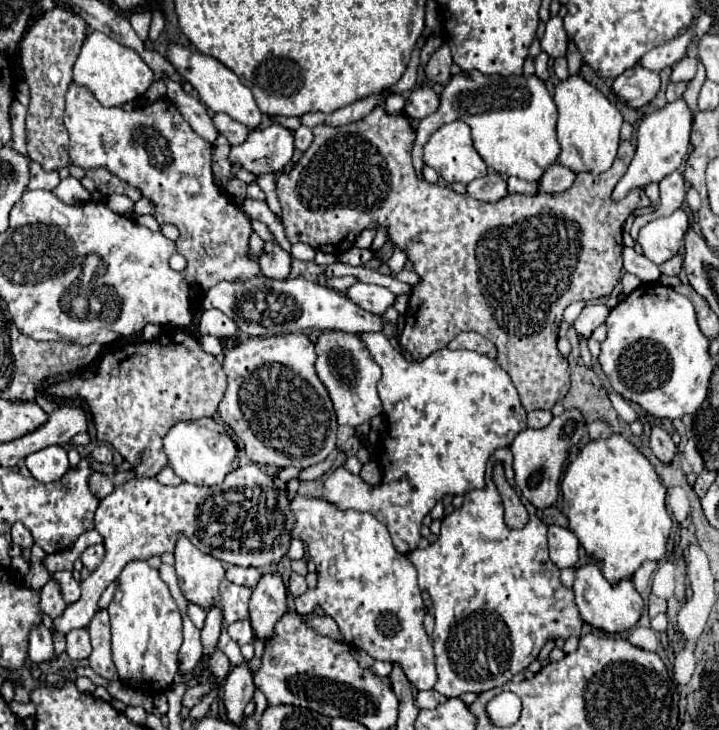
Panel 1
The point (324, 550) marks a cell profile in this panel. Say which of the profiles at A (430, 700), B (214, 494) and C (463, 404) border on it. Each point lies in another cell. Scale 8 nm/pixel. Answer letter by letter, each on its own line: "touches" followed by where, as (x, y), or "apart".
A: touches (424, 690)
B: touches (294, 518)
C: touches (370, 514)

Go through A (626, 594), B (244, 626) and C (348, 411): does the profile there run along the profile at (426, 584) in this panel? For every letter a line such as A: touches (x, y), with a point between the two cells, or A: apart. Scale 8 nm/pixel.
A: touches (578, 607)
B: apart
C: apart

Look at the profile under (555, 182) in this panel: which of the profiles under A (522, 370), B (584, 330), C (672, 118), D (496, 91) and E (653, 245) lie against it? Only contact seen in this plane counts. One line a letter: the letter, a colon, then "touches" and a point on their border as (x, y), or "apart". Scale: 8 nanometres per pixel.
A: touches (563, 190)
B: apart
C: apart
D: touches (546, 170)
E: apart

